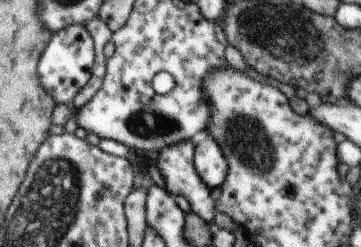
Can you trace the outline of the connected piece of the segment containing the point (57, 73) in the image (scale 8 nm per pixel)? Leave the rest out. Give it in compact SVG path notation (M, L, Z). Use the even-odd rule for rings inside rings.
M72 24L52 34L49 46L45 48L39 60L39 76L41 84L47 86L56 104L71 105L74 96L92 75L94 65L94 42L84 25Z

